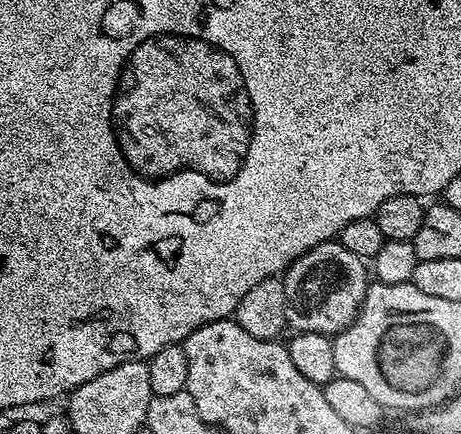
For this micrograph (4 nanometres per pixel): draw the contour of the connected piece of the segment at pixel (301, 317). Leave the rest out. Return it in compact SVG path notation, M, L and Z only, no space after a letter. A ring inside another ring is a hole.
M331 241L316 245L311 251L300 256L291 267L287 267L284 272L284 282L286 301L292 301L294 305L292 322L289 326L295 332L320 333L333 337L358 318L372 279L368 274L367 260L356 257L356 253L348 253L348 249L344 249L342 243ZM304 301L306 301L306 315L304 315Z

